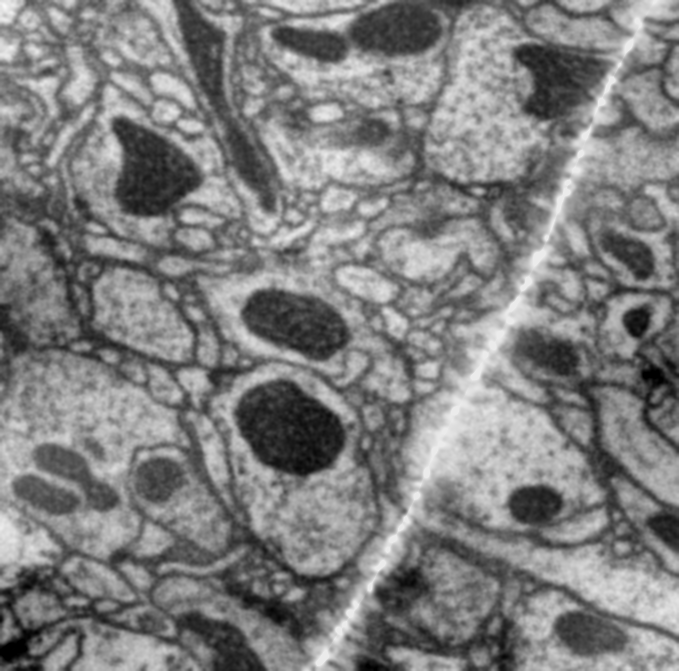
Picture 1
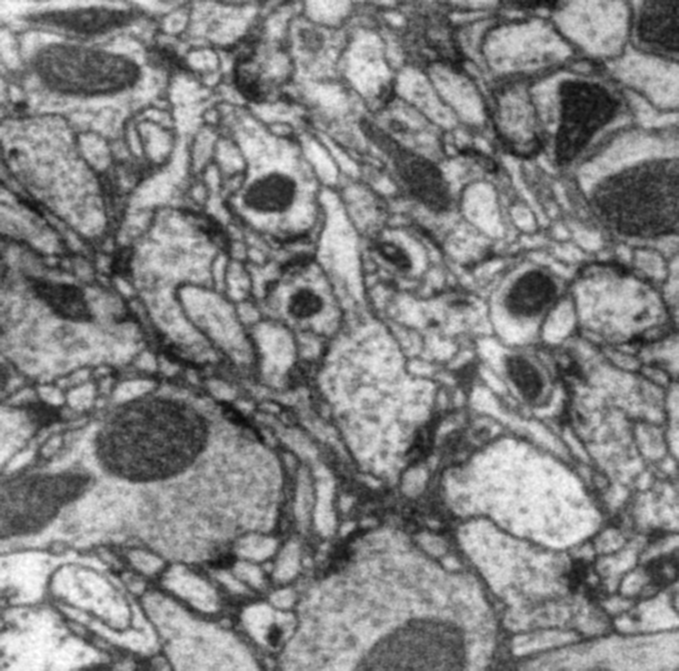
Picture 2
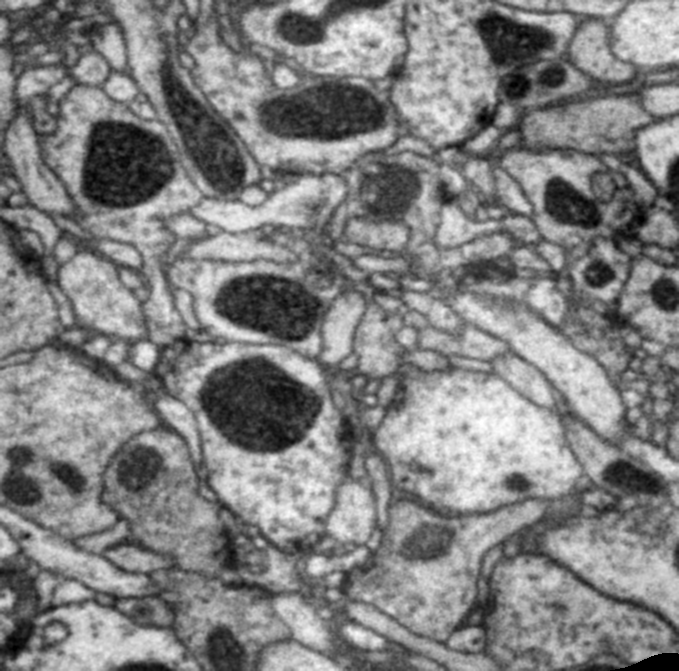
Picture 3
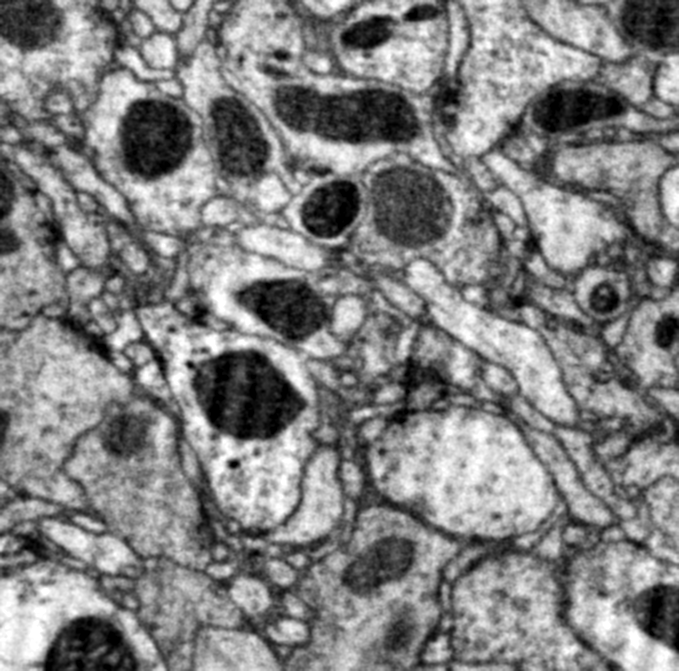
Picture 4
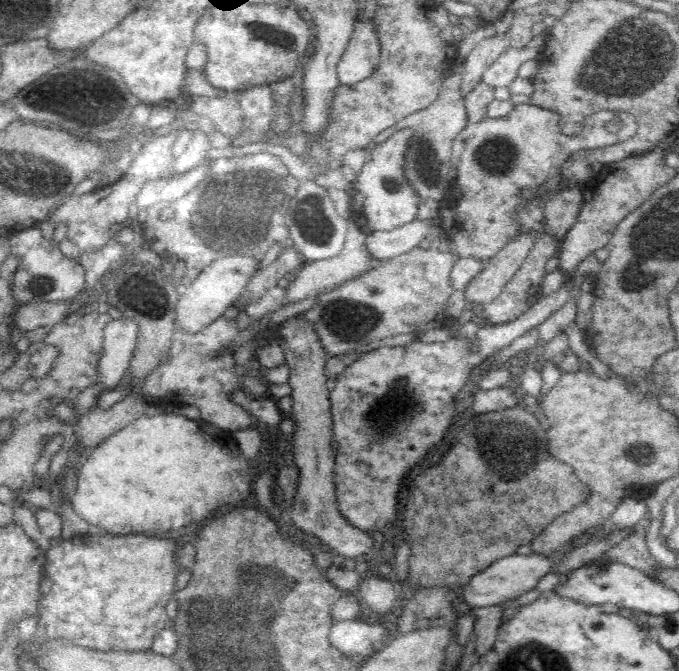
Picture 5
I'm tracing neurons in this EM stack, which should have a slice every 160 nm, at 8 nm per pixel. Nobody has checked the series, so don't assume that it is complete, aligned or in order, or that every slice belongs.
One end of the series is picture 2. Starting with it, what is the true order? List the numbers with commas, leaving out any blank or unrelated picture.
2, 5, 4, 3, 1

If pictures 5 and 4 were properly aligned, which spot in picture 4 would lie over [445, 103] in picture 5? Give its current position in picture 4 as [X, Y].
[215, 82]

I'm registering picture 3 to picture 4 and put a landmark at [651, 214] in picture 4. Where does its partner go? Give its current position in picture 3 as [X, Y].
[632, 165]

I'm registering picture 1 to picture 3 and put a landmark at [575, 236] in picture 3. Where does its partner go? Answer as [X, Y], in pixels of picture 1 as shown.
[618, 263]

